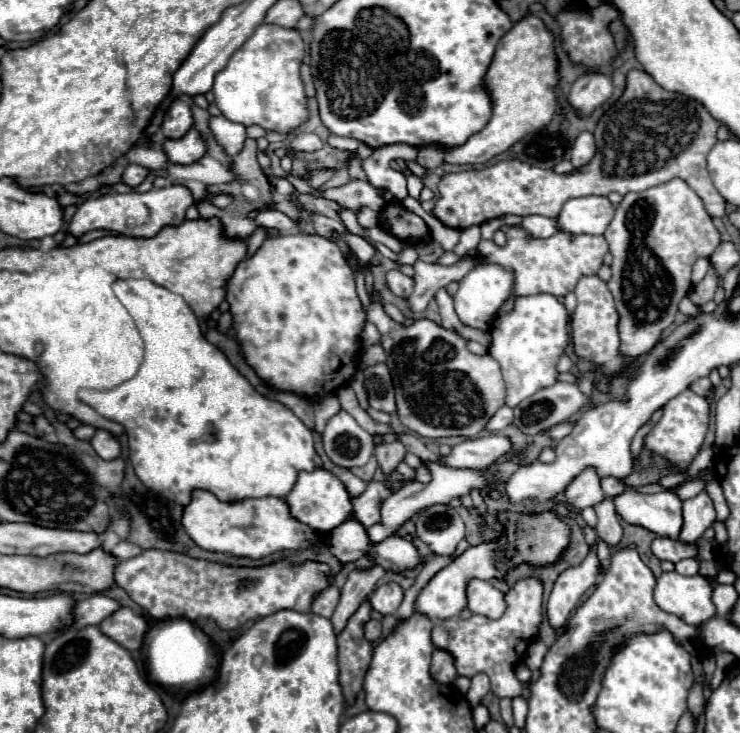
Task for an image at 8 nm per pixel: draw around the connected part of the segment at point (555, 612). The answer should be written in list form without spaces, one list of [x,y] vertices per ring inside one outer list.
[[[592,548],[580,566],[572,566],[558,576],[546,606],[548,622],[554,628],[560,628],[568,620],[570,612],[576,608],[582,594],[596,584],[598,566],[600,560],[596,556],[596,548]]]

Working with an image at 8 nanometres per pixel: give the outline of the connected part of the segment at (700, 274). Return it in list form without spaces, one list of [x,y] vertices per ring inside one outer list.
[[[698,258],[698,260],[694,262],[694,268],[692,268],[692,282],[694,282],[694,284],[698,284],[698,282],[706,276],[708,266],[710,266],[708,258]]]

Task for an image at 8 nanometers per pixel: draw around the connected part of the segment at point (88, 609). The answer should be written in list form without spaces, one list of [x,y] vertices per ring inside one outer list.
[[[104,594],[88,596],[86,600],[82,600],[74,606],[76,622],[72,628],[84,628],[90,624],[100,624],[106,616],[114,614],[118,608],[120,608],[120,604],[114,598],[108,598]]]

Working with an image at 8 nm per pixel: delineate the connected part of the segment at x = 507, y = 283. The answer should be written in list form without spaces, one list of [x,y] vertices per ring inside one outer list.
[[[476,264],[462,280],[460,280],[460,288],[454,294],[454,304],[456,304],[456,314],[458,318],[472,326],[472,328],[480,328],[480,330],[488,330],[490,324],[498,318],[498,310],[500,306],[512,296],[514,290],[514,274],[508,268],[502,268],[498,264]]]

